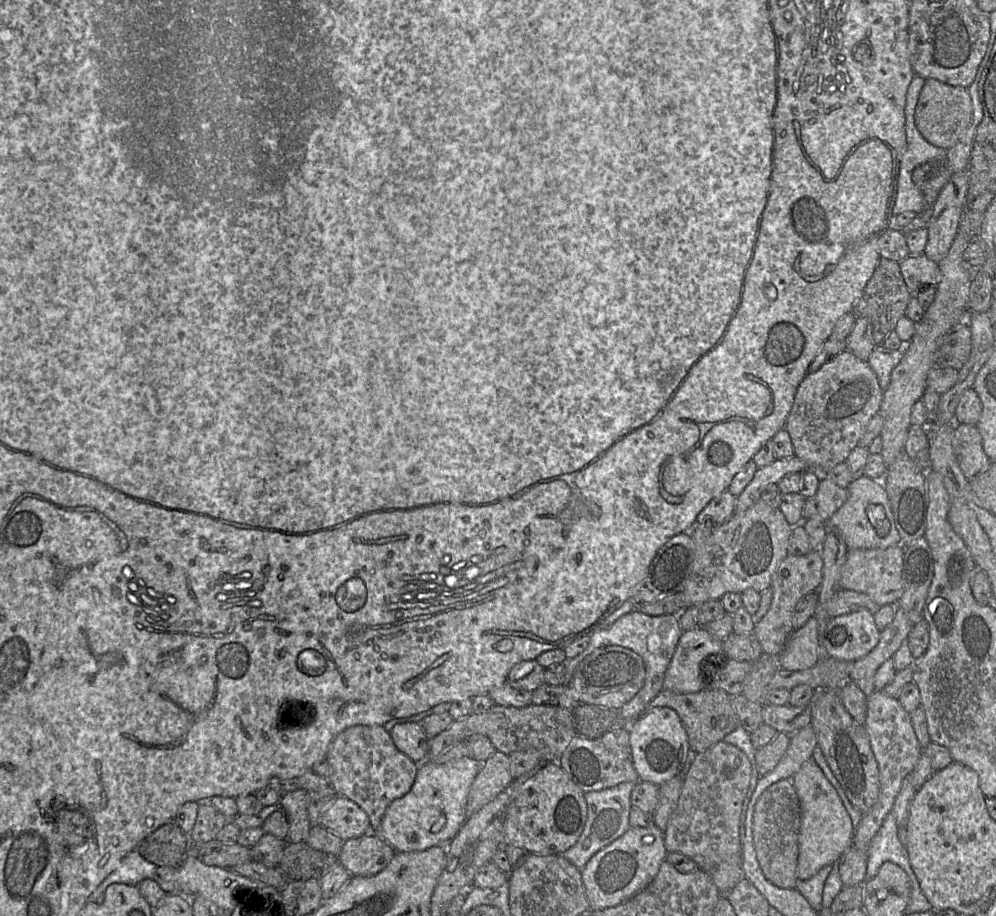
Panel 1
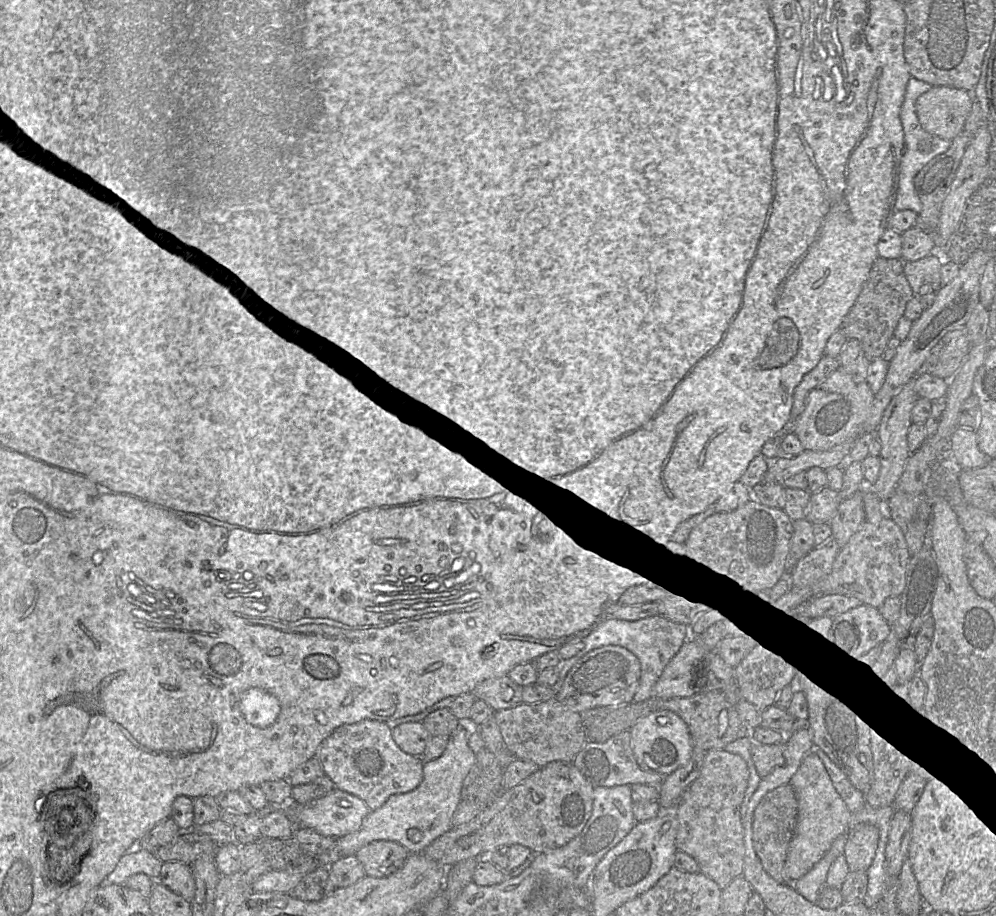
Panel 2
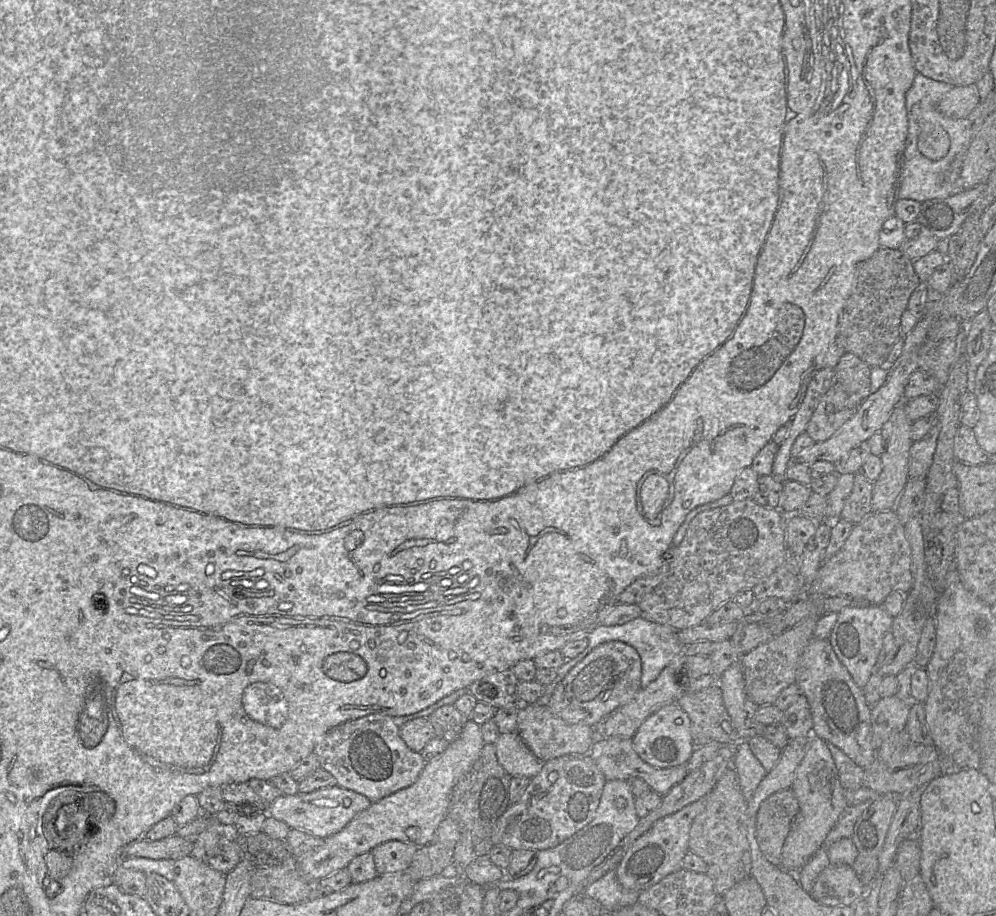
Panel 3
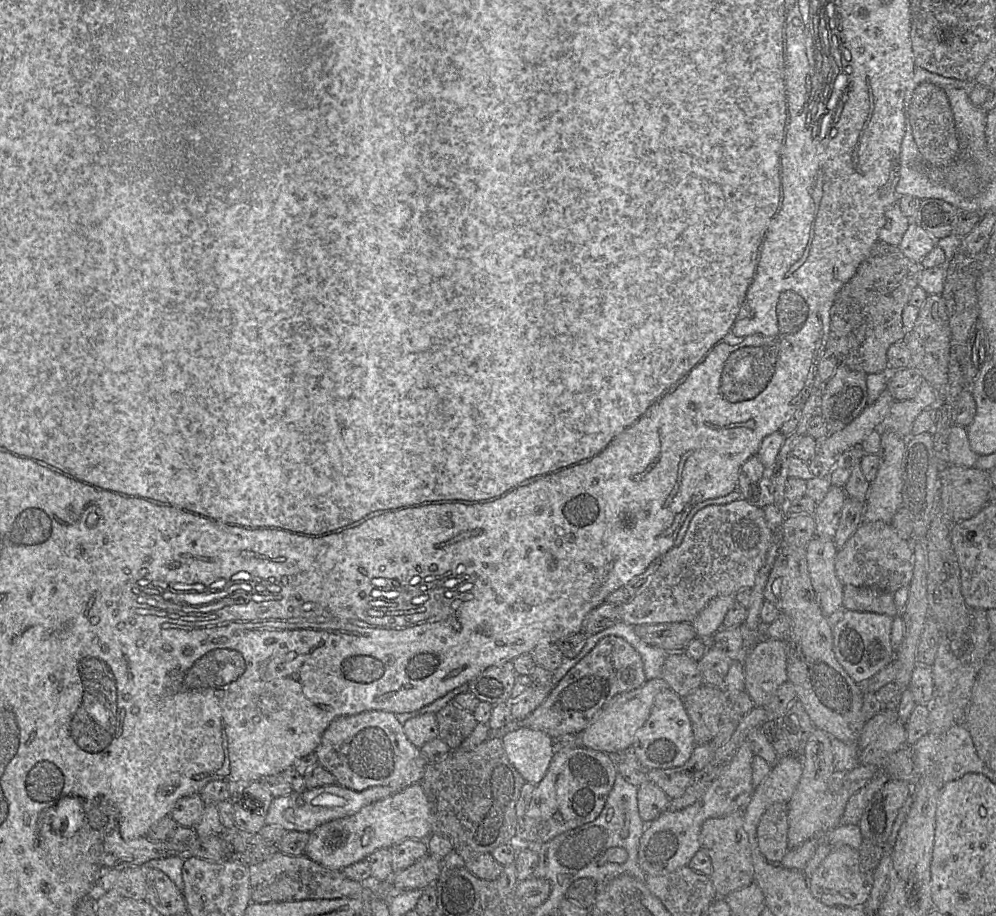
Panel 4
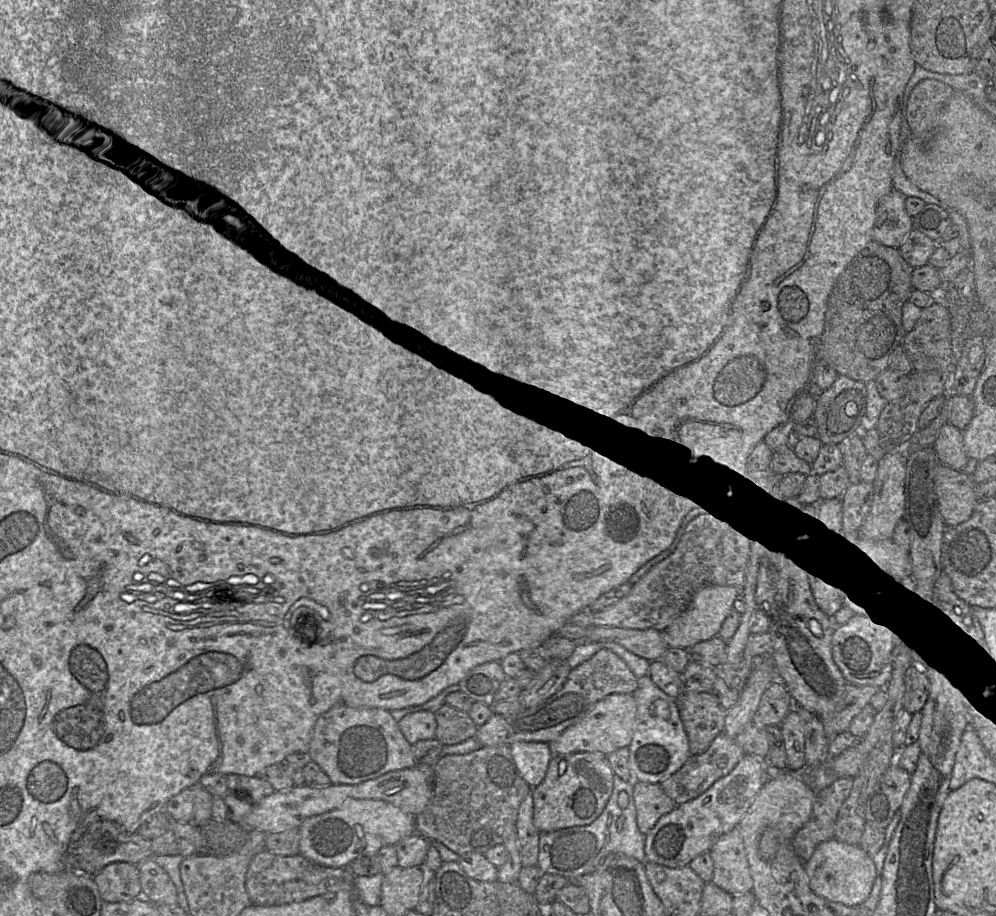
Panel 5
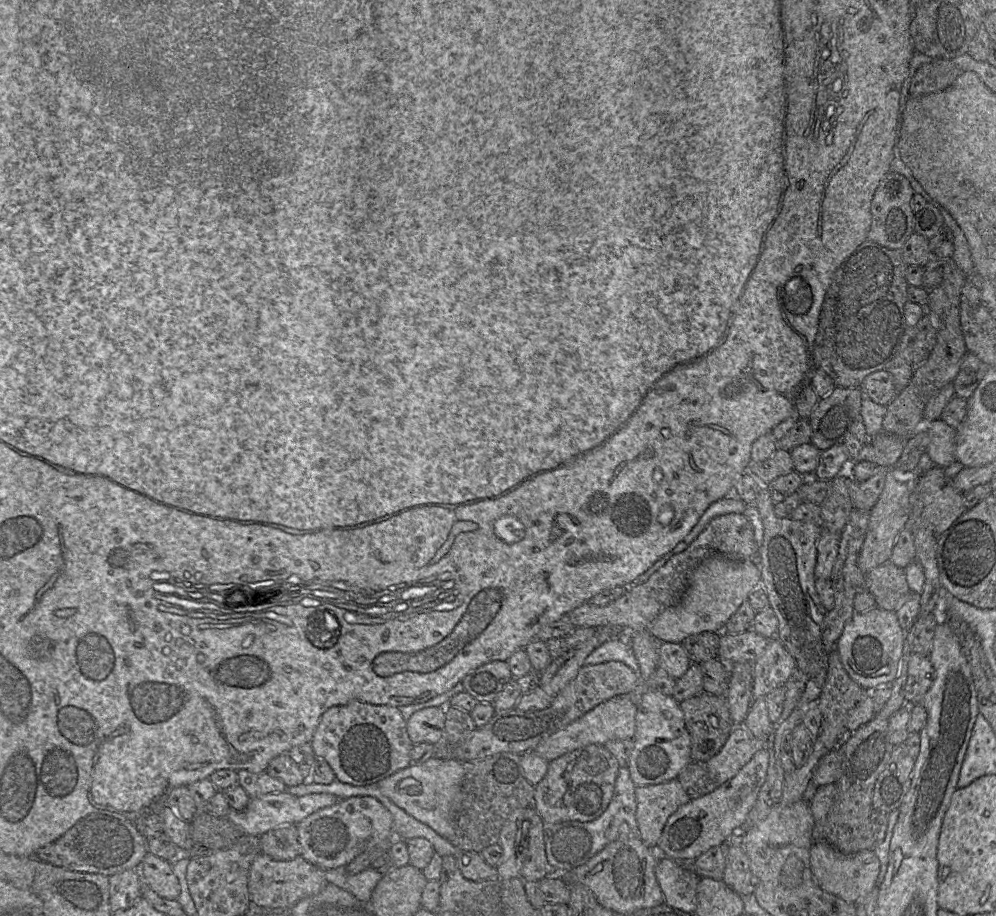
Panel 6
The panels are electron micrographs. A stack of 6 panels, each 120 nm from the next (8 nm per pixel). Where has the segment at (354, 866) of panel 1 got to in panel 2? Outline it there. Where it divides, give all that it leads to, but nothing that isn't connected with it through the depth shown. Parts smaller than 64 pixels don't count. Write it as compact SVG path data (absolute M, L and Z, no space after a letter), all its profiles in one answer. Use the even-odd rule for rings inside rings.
M389 840L373 841L355 853L365 875L375 878L386 877L399 870L409 855L404 846Z

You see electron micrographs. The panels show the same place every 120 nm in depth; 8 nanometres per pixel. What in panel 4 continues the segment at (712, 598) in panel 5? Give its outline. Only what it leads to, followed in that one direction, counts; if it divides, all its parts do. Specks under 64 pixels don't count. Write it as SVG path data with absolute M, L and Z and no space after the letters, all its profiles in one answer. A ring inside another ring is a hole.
M734 595L720 596L712 599L691 622L697 637L709 640L722 628L724 617L735 602Z

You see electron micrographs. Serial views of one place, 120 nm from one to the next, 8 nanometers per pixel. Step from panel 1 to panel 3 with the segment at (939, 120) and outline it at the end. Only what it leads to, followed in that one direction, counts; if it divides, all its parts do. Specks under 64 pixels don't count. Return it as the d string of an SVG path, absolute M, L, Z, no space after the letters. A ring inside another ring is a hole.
M975 84L953 87L940 100L938 111L951 119L967 118L980 102L975 88Z

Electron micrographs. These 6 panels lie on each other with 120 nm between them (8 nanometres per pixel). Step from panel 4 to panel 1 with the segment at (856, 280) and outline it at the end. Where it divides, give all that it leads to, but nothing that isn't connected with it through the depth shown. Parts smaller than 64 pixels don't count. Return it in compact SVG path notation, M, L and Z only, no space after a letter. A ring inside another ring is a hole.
M881 258L873 276L868 282L864 293L853 309L857 318L868 318L873 326L873 339L878 346L884 343L889 333L896 329L912 298L901 273L900 263Z

